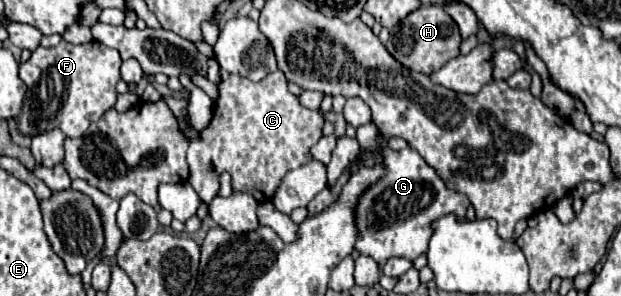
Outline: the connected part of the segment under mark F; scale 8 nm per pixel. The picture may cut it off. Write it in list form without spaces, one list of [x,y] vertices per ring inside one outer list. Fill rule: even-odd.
[[[60,41],[56,47],[38,47],[30,61],[20,65],[20,79],[26,83],[28,91],[20,115],[16,117],[16,127],[26,137],[36,137],[40,133],[62,129],[66,137],[80,137],[90,127],[92,121],[100,119],[116,103],[116,83],[120,77],[122,59],[116,51],[102,45],[100,41],[88,41],[82,45],[72,45]]]

